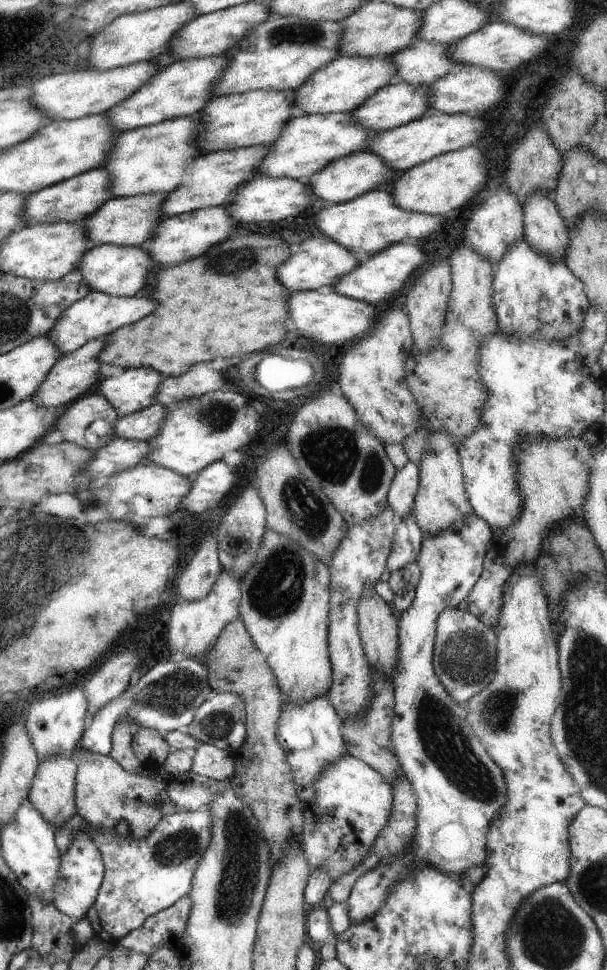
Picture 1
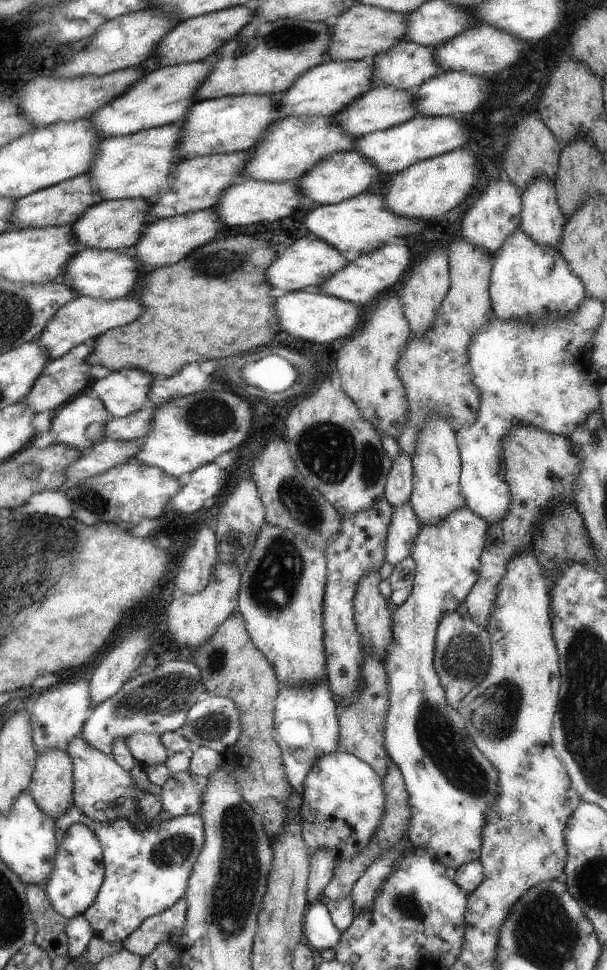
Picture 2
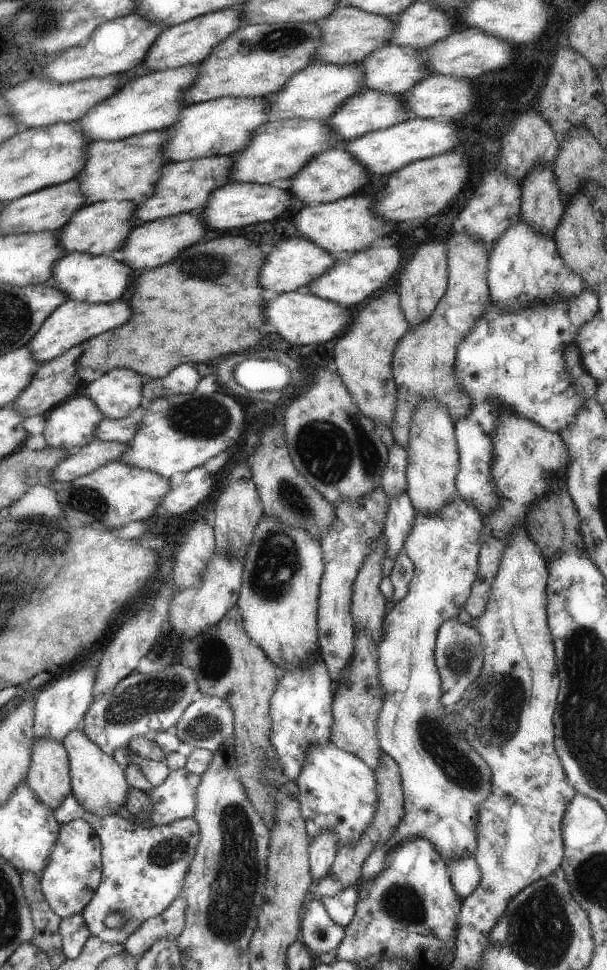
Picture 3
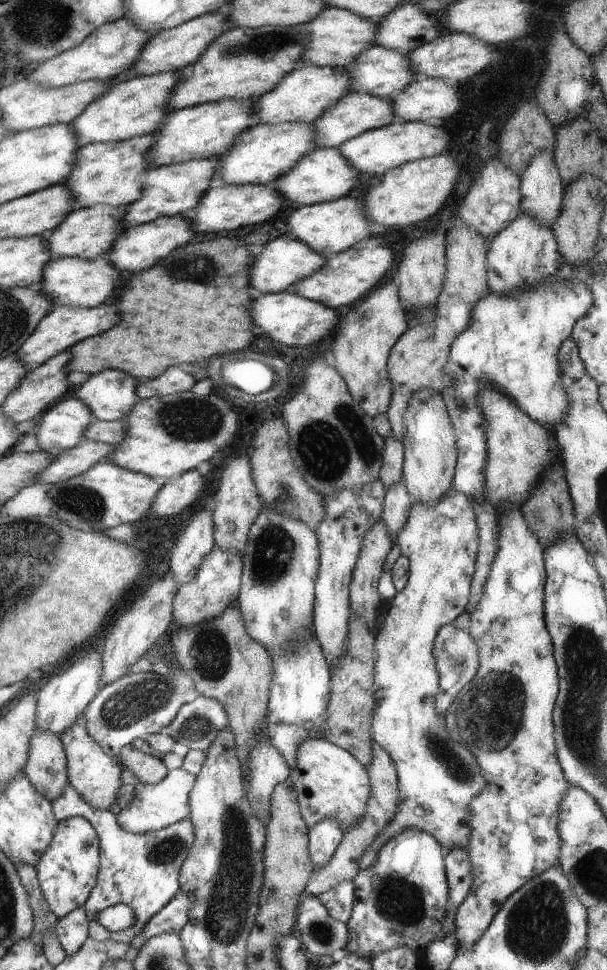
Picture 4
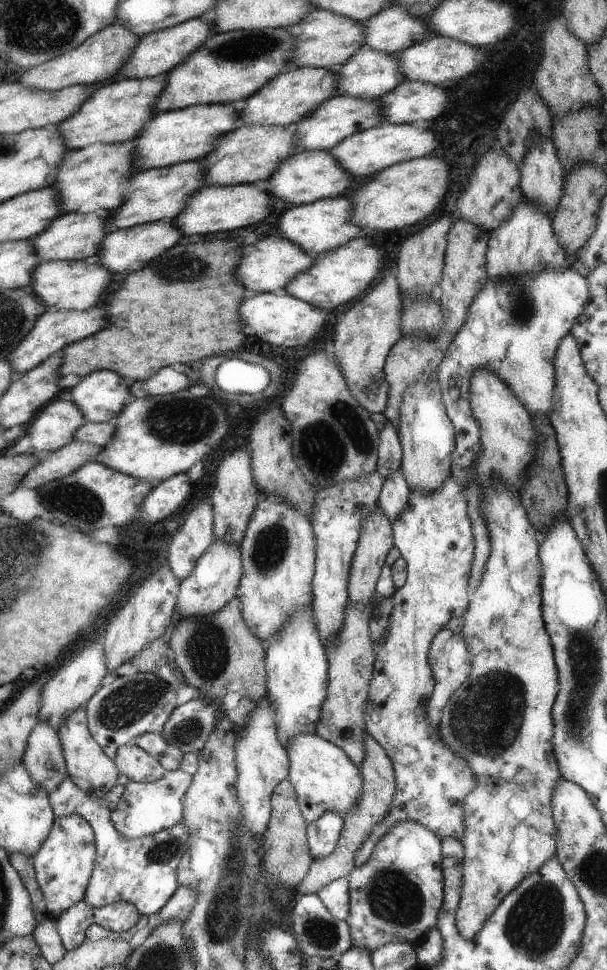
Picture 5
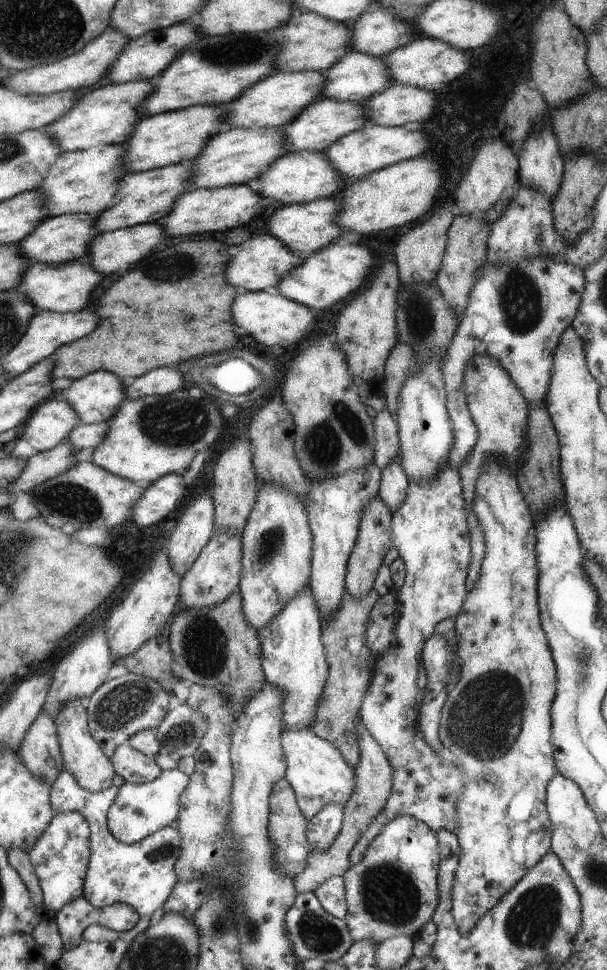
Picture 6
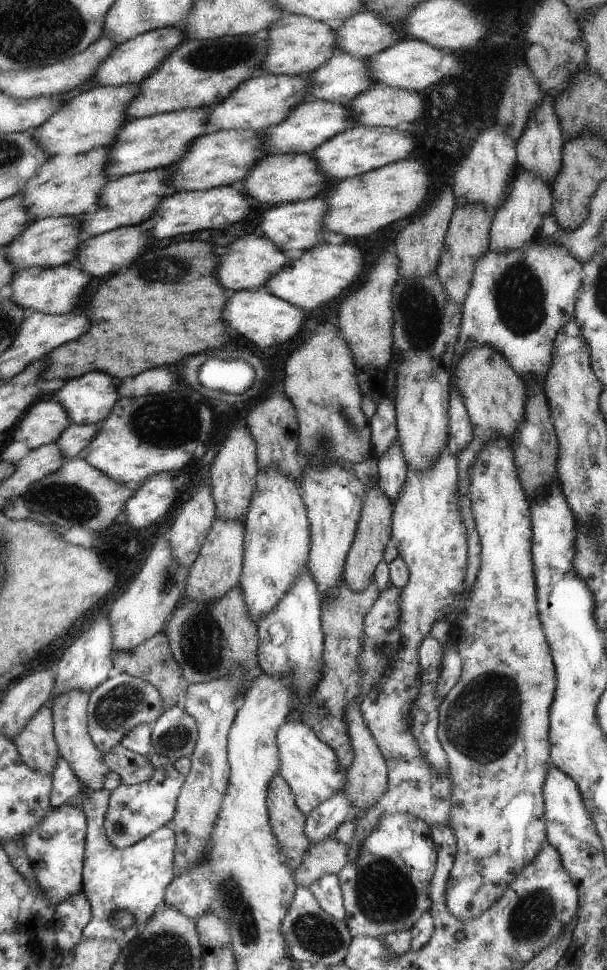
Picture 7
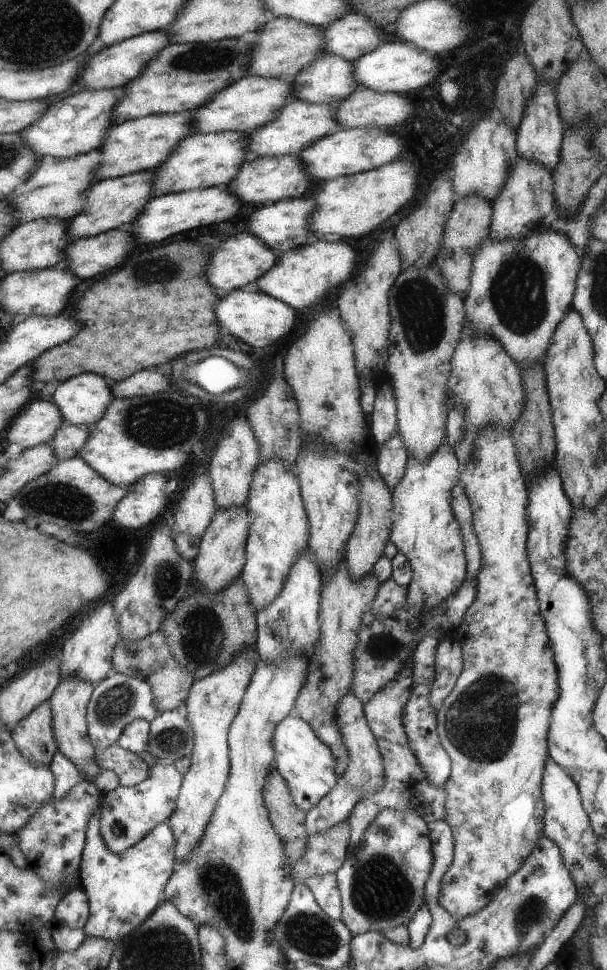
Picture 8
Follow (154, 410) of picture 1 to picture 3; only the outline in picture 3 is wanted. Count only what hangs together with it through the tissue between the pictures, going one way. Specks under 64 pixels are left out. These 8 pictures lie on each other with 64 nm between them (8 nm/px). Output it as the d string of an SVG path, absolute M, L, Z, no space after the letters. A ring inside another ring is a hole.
M142 398L142 403L134 410L133 414L120 419L103 419L95 426L93 439L126 443L135 436L139 430L139 420L148 401Z

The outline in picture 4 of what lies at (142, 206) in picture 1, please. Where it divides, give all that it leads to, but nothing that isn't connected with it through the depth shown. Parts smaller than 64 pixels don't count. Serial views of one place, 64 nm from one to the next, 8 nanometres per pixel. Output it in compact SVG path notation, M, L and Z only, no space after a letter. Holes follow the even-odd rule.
M97 204L83 209L73 208L54 230L43 234L44 246L52 258L76 257L89 261L97 256L104 256L115 236L123 230L121 222L123 214L124 206Z

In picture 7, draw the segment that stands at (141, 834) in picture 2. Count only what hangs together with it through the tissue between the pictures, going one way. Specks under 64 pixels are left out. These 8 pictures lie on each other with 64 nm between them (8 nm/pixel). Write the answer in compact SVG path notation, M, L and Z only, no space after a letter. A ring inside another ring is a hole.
M61 756L57 759L55 770L51 772L49 804L56 809L61 804L77 806L83 810L86 822L85 850L83 851L81 891L90 904L91 920L81 930L81 938L115 940L119 946L135 938L143 924L152 917L159 902L163 902L165 888L175 876L173 857L175 854L175 834L170 825L165 824L153 830L135 844L125 848L115 848L103 832L103 815L107 810L107 799L111 790L81 790L77 776ZM113 910L127 910L133 916L129 928L119 930L111 926L109 914Z

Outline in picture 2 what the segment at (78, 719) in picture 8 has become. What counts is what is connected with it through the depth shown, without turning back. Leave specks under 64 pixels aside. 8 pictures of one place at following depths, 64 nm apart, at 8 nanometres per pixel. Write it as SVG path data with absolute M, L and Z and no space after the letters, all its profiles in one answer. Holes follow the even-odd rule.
M81 733L69 740L66 753L71 757L73 766L72 803L81 814L87 816L89 820L95 820L101 824L113 822L113 819L129 820L133 824L133 828L139 830L155 824L154 820L147 820L147 818L137 814L136 798L143 794L144 790L137 787L129 772L123 770L115 762L111 753L103 754L99 750L91 748L89 744L85 744L85 740L81 738Z

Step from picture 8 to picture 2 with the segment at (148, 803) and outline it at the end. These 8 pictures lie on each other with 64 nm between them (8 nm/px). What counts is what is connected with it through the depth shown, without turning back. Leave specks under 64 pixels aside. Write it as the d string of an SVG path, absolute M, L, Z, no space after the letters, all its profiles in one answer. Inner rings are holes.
M188 770L169 775L159 788L161 810L159 815L155 816L154 821L197 813L205 784L207 784L205 777L191 774Z

